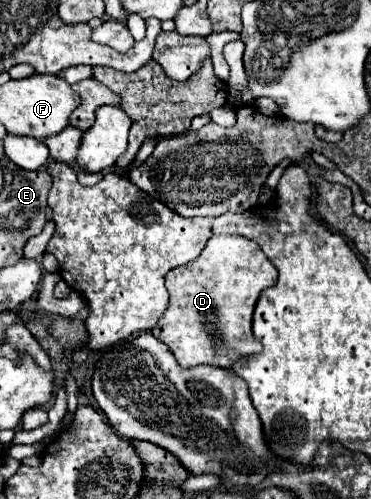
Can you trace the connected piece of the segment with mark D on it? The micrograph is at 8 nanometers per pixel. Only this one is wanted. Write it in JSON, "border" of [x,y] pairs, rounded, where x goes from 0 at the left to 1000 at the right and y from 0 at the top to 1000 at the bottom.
{"border":[[[574,471],[558,483],[547,507],[526,523],[456,543],[445,563],[450,563],[450,583],[461,591],[456,615],[407,667],[439,687],[450,687],[450,695],[466,703],[488,735],[574,731],[617,739],[639,719],[704,703],[704,687],[687,683],[677,663],[682,619],[704,583],[741,571],[747,539],[714,515],[714,507],[693,487],[650,471]]]}

